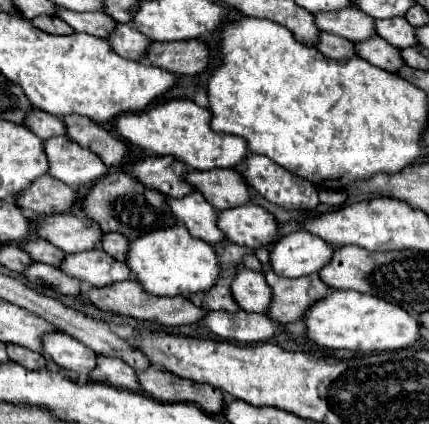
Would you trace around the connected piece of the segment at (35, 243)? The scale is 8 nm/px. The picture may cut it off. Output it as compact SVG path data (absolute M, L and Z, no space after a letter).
M42 238L26 242L22 248L32 256L34 262L44 262L44 264L58 266L66 258L66 254L60 248L54 248L48 240L42 240Z

